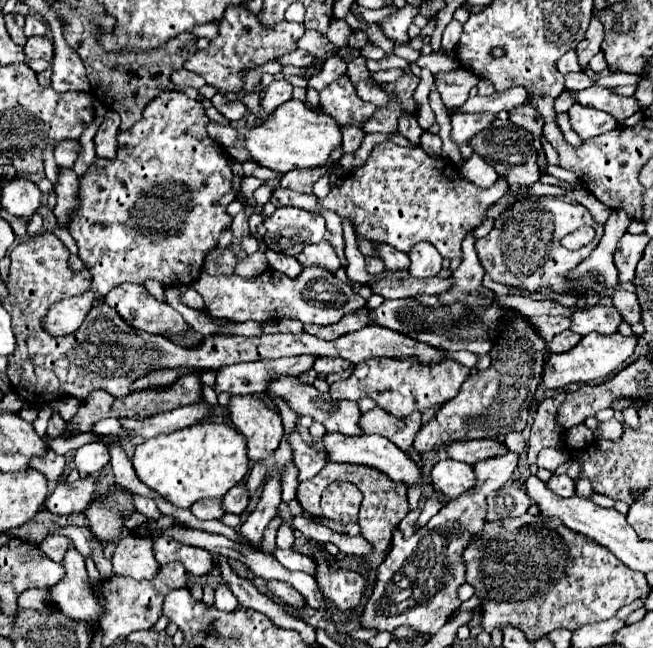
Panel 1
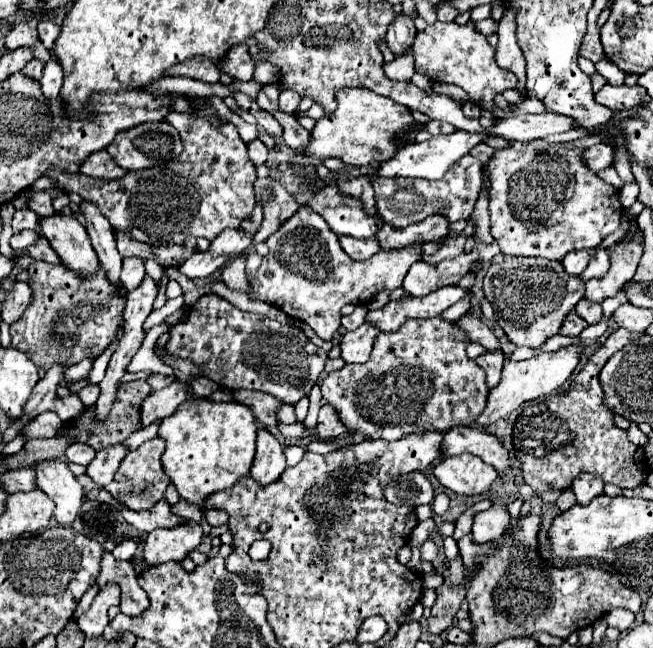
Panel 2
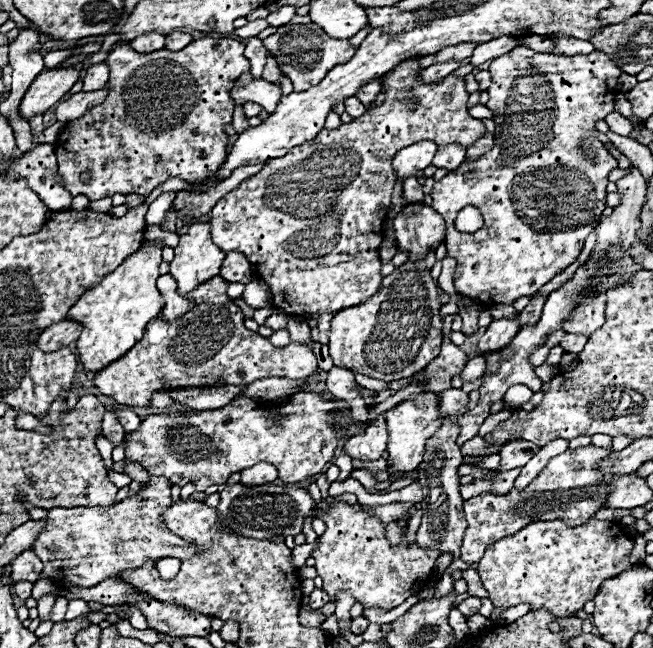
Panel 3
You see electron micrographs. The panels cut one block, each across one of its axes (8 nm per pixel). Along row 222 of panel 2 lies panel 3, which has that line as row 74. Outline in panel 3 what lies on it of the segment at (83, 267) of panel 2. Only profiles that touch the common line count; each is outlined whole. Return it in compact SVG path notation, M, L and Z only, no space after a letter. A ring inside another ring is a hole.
M56 66L44 70L28 92L24 94L20 102L20 114L22 118L30 118L34 114L44 114L48 108L52 108L76 82L80 80L80 72L74 66Z

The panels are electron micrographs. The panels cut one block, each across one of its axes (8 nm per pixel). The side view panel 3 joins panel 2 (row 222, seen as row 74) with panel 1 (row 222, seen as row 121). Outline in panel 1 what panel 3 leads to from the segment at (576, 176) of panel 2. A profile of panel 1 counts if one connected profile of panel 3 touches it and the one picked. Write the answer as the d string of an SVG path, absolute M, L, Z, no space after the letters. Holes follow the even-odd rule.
M550 195L542 196L542 200L544 202L540 202L540 206L536 206L536 202L532 202L531 199L516 202L508 212L502 212L494 220L494 228L486 238L476 240L478 258L494 282L520 286L530 292L546 286L556 292L572 290L568 288L570 284L566 282L568 272L596 248L604 229L602 224L598 224L580 204L566 204L564 197ZM582 226L590 226L595 230L594 240L578 252L566 250L560 244L560 240L572 230L578 230Z

